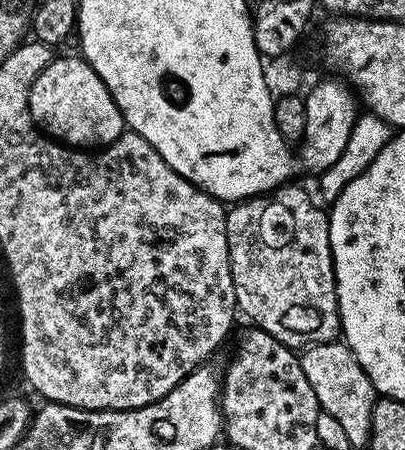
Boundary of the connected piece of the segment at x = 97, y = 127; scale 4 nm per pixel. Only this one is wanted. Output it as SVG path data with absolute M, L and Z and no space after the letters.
M68 55L65 59L53 58L52 63L46 65L42 73L38 73L38 77L32 82L28 108L37 128L45 135L73 149L103 149L111 145L119 135L124 134L124 113L118 109L114 97L110 97L110 89L106 89L102 77L94 73L94 69L84 58L73 55Z

